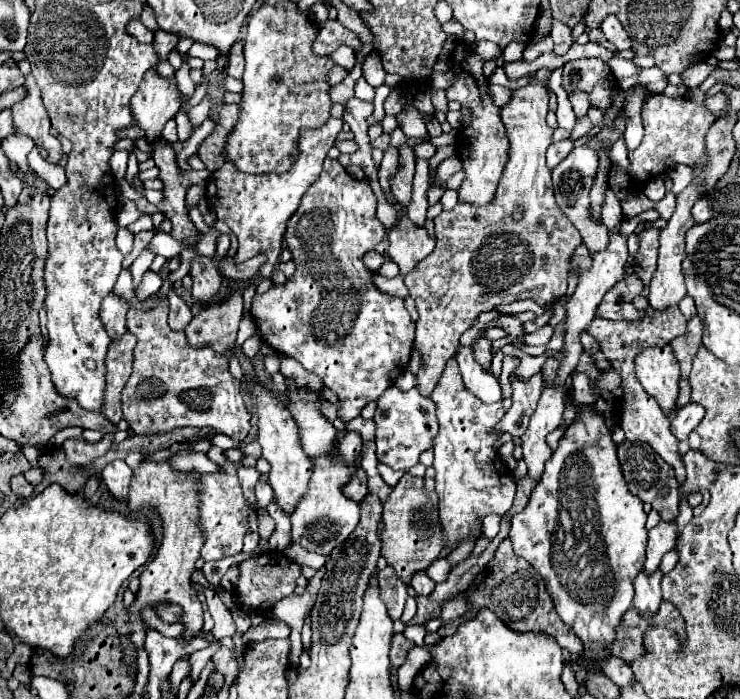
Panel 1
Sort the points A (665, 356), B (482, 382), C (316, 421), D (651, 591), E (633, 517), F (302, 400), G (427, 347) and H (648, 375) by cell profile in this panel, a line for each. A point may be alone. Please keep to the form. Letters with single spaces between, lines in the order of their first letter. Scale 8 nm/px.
A H
B
C F
D
E
G

